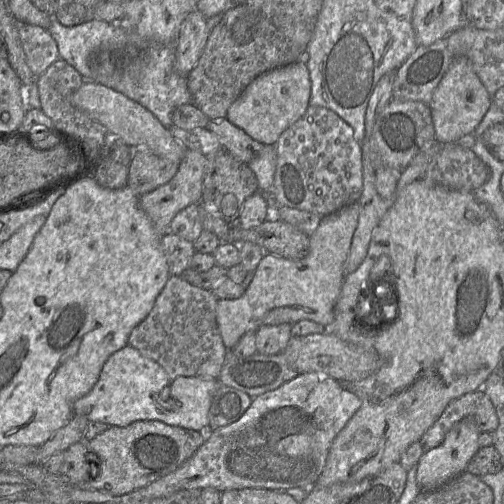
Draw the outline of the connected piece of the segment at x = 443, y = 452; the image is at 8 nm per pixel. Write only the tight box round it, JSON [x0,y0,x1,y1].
[417,418,480,491]

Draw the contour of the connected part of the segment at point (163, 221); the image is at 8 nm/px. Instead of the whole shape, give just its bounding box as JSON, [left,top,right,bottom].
[139,149,210,236]

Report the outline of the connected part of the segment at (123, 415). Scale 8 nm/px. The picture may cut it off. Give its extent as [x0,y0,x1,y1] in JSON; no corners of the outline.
[73,345,221,432]

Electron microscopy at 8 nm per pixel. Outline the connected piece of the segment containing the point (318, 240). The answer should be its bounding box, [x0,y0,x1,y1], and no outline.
[216,201,358,349]

